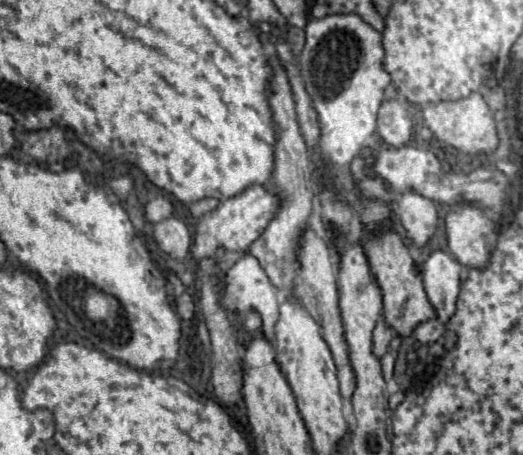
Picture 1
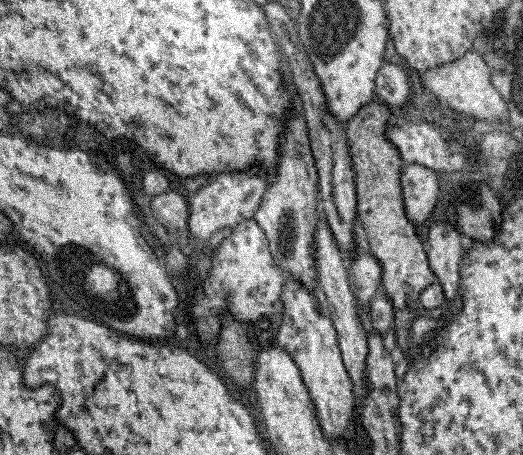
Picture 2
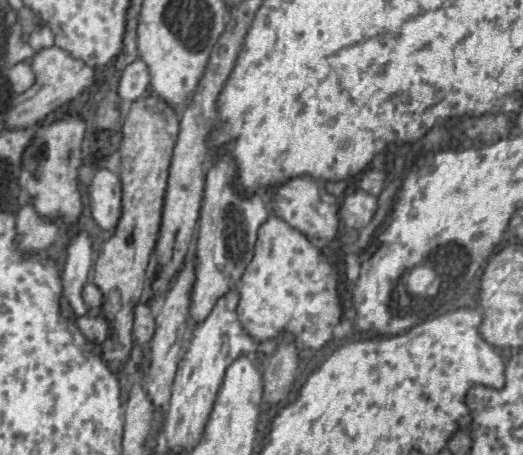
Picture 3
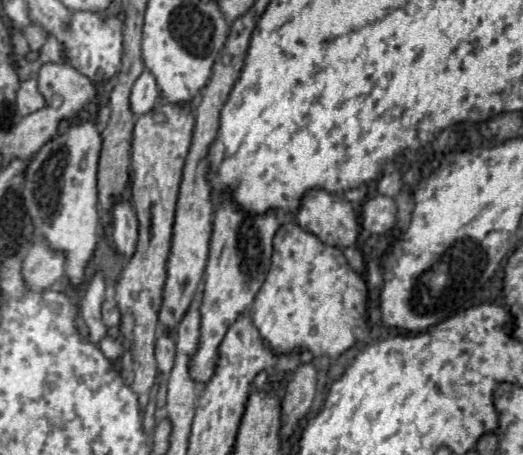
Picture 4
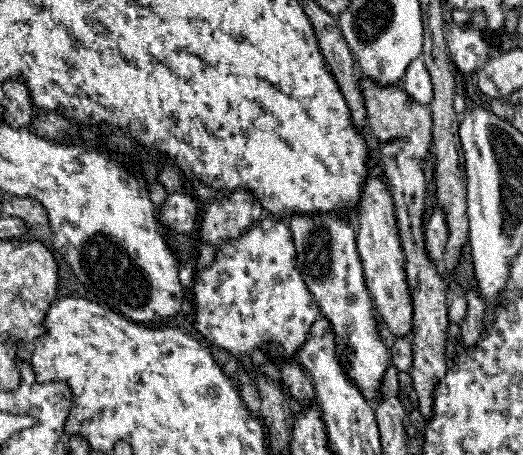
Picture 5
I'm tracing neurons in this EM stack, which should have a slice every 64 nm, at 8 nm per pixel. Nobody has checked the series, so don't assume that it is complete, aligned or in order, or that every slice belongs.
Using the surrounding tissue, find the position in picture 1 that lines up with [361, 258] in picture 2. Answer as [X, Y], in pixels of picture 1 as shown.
[358, 290]

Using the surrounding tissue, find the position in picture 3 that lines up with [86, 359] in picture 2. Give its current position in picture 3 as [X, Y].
[436, 359]

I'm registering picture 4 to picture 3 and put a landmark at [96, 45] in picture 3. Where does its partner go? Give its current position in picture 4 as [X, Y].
[101, 63]

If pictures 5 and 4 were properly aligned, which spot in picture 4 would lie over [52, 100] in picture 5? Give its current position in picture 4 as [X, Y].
[512, 102]

